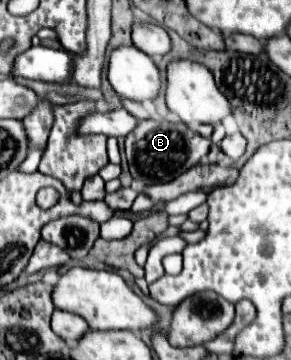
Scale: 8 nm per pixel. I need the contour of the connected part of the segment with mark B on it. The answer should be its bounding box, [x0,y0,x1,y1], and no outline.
[126,120,210,184]

